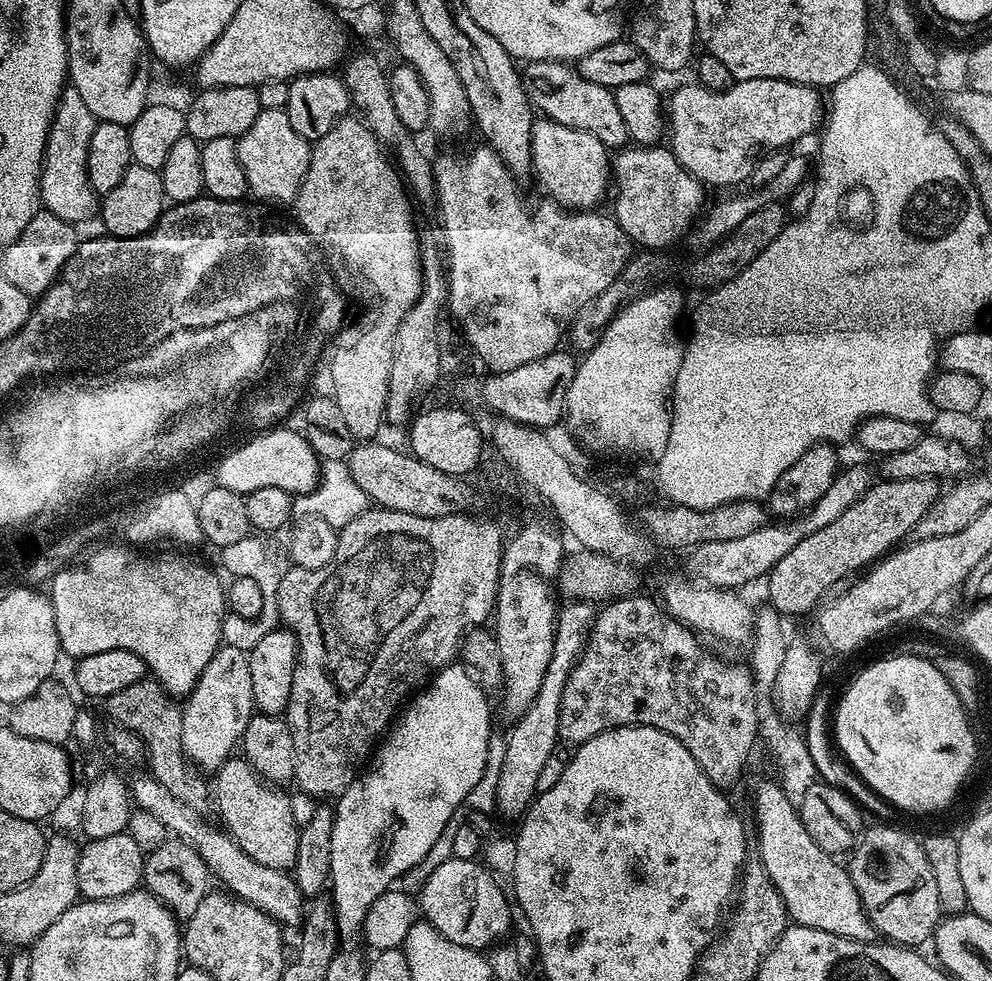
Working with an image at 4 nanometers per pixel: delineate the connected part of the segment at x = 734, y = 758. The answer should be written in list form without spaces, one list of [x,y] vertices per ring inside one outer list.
[[[627,594],[613,599],[601,607],[605,607],[601,612],[599,609],[595,613],[594,623],[586,637],[584,654],[580,657],[570,674],[570,678],[566,682],[566,690],[562,690],[562,706],[560,707],[560,717],[558,718],[560,740],[572,746],[579,746],[586,743],[590,738],[594,738],[603,732],[608,732],[612,728],[619,728],[621,726],[657,728],[674,738],[678,738],[678,742],[682,742],[682,746],[686,746],[686,750],[690,750],[694,762],[698,762],[698,766],[704,771],[706,778],[710,778],[710,782],[715,784],[717,788],[728,790],[728,787],[743,774],[744,767],[747,766],[748,759],[752,756],[752,747],[756,744],[756,728],[758,732],[758,720],[756,724],[756,699],[758,699],[758,693],[755,684],[752,682],[752,673],[745,665],[743,668],[740,664],[727,664],[726,661],[719,660],[716,656],[711,656],[700,645],[702,643],[701,637],[693,632],[691,628],[686,627],[685,624],[679,624],[678,621],[672,619],[657,601],[656,605],[650,597],[636,595]]]

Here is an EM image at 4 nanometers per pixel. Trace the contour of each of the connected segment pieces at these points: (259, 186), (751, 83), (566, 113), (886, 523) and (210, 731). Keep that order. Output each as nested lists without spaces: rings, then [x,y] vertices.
[[[261,108],[258,118],[254,118],[254,126],[238,137],[236,145],[238,162],[242,162],[242,170],[246,170],[249,193],[260,202],[277,200],[280,204],[291,205],[310,166],[312,144],[290,126],[287,112],[283,108]]]
[[[758,78],[757,80],[736,80],[724,92],[712,92],[709,88],[704,88],[698,82],[691,82],[692,84],[684,84],[672,97],[667,97],[666,100],[666,140],[670,145],[670,151],[676,160],[684,169],[693,176],[694,179],[700,181],[705,186],[717,184],[718,187],[724,188],[727,184],[736,184],[732,186],[740,186],[740,184],[751,177],[754,166],[760,157],[765,156],[768,152],[779,152],[787,149],[787,144],[792,144],[795,140],[800,140],[803,136],[808,136],[820,124],[820,119],[824,116],[824,104],[820,101],[822,96],[821,89],[811,88],[805,84],[795,84],[789,80],[771,80],[770,78]]]
[[[533,60],[525,63],[522,75],[528,100],[541,117],[562,126],[586,130],[609,150],[619,150],[629,143],[627,128],[623,124],[613,89],[587,81],[571,63],[558,60]]]
[[[932,478],[881,479],[873,483],[844,514],[839,515],[825,529],[817,530],[804,538],[774,565],[766,576],[769,602],[781,612],[781,617],[800,616],[812,607],[815,609],[821,603],[820,596],[826,595],[839,580],[846,579],[851,572],[859,573],[867,569],[890,549],[899,545],[907,532],[909,535],[915,529],[918,521],[938,499],[936,484],[937,481]]]
[[[221,645],[217,648],[213,658],[206,664],[206,669],[199,676],[198,682],[185,699],[185,706],[181,707],[178,718],[178,728],[182,733],[183,754],[189,763],[201,771],[215,772],[232,755],[232,750],[241,743],[244,732],[254,715],[252,691],[250,690],[250,668],[248,655],[245,651],[230,646]]]

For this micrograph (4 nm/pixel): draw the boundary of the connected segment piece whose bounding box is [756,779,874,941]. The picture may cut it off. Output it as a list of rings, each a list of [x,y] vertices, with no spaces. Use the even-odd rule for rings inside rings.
[[[775,779],[760,780],[756,784],[756,840],[760,843],[758,859],[763,864],[770,882],[774,882],[792,924],[826,930],[826,934],[838,934],[851,940],[873,939],[872,923],[858,898],[858,890],[854,890],[854,882],[847,867],[841,861],[839,864],[836,861],[839,859],[833,853],[822,850],[822,846],[818,846],[818,842],[814,842],[810,834],[806,834],[806,826],[802,826],[797,805],[792,804],[790,798],[786,798]]]

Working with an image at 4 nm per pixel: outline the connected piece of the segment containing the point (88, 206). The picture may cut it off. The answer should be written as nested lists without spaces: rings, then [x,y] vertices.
[[[71,86],[65,87],[56,106],[52,128],[48,132],[48,145],[44,151],[44,168],[40,172],[40,202],[50,214],[62,218],[66,223],[80,226],[83,220],[97,215],[98,194],[88,177],[88,151],[90,138],[98,121],[90,114],[82,94]]]

